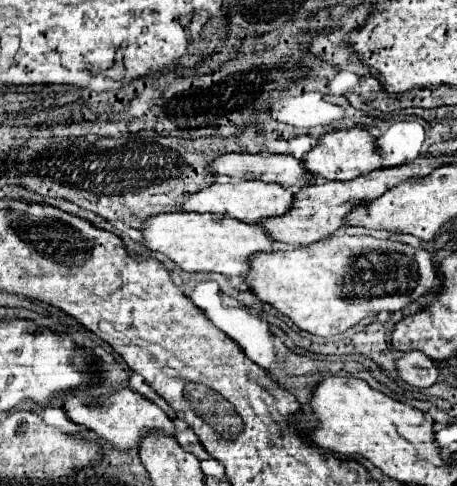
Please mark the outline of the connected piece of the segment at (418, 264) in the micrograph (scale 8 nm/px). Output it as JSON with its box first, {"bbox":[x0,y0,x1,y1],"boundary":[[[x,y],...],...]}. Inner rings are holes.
{"bbox":[245,234,437,336],"boundary":[[[333,234],[323,242],[295,248],[279,250],[269,254],[255,254],[251,258],[251,270],[245,276],[249,288],[257,294],[259,300],[271,304],[281,314],[289,316],[295,326],[317,336],[333,336],[349,330],[367,316],[379,314],[383,310],[397,312],[425,296],[437,282],[437,270],[433,266],[431,254],[423,248],[411,248],[401,242],[391,242],[387,238],[377,238],[369,234]]]}

